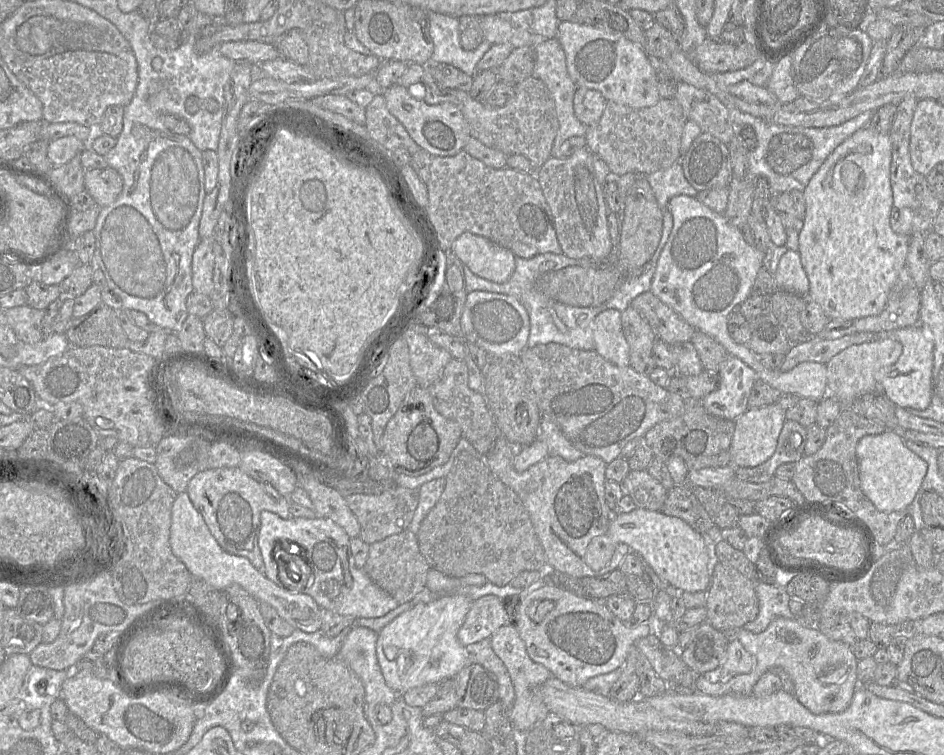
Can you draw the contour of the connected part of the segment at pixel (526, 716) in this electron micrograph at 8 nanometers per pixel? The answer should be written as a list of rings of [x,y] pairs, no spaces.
[[[514,621],[498,628],[490,637],[490,641],[494,652],[505,664],[514,686],[515,701],[509,711],[511,724],[515,730],[528,731],[540,724],[549,713],[540,697],[540,687],[553,675],[545,666],[534,662],[528,655],[525,642],[520,637]]]

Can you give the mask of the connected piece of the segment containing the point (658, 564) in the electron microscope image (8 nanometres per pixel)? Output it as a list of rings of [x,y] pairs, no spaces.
[[[637,507],[629,513],[613,516],[606,534],[595,537],[585,560],[594,571],[602,570],[611,560],[618,544],[626,544],[669,585],[684,592],[707,592],[713,567],[707,538],[680,518],[662,511]]]

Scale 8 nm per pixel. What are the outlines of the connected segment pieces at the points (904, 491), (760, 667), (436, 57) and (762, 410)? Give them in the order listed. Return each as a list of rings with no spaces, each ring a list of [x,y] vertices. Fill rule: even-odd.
[[[890,428],[882,434],[864,436],[857,444],[856,456],[863,494],[881,512],[906,511],[921,489],[928,465],[909,450],[904,440]]]
[[[778,617],[759,634],[740,628],[737,630],[737,639],[754,659],[751,672],[723,678],[718,668],[712,674],[697,676],[695,691],[712,696],[748,696],[752,694],[762,673],[782,668],[791,677],[794,695],[800,703],[814,714],[823,714],[844,711],[860,686],[857,677],[858,660],[851,646],[828,638],[814,625],[806,625],[794,618]]]
[[[427,12],[429,20],[429,34],[434,43],[431,56],[432,63],[452,65],[467,75],[477,73],[477,64],[492,46],[484,40],[472,51],[464,50],[460,45],[460,23],[457,17]]]
[[[778,403],[747,409],[734,421],[730,465],[755,467],[767,461],[775,452],[785,420],[785,410]]]

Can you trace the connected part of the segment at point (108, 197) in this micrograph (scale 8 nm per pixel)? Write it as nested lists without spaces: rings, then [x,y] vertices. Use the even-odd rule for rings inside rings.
[[[113,168],[84,170],[84,187],[99,207],[113,203],[123,188],[123,180]]]

